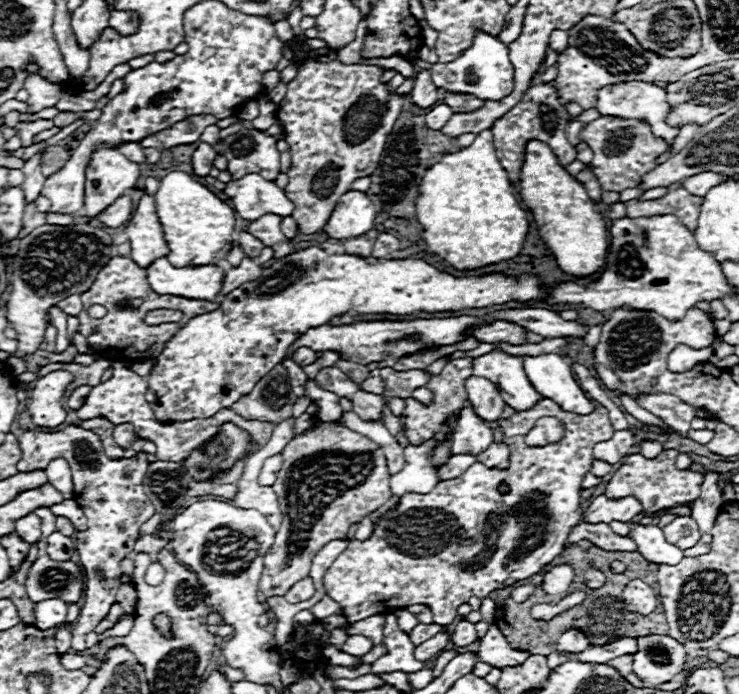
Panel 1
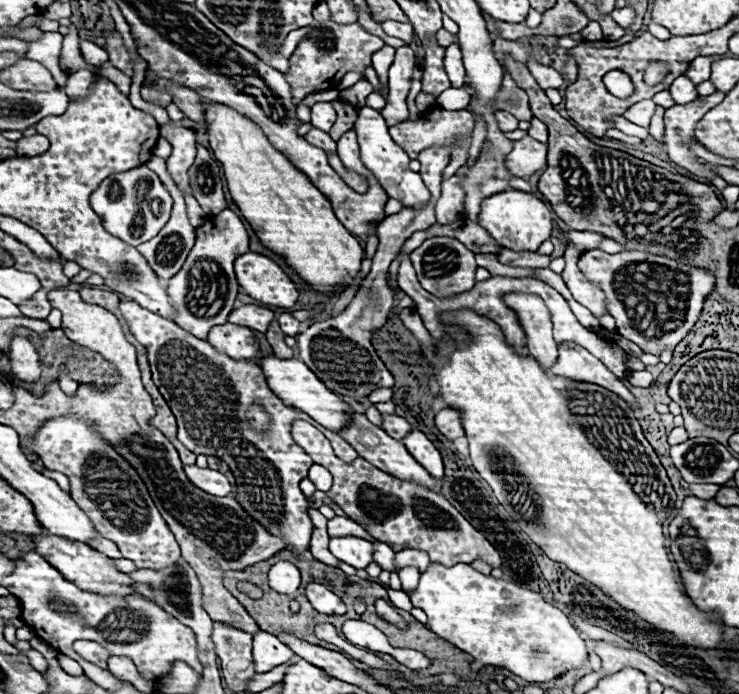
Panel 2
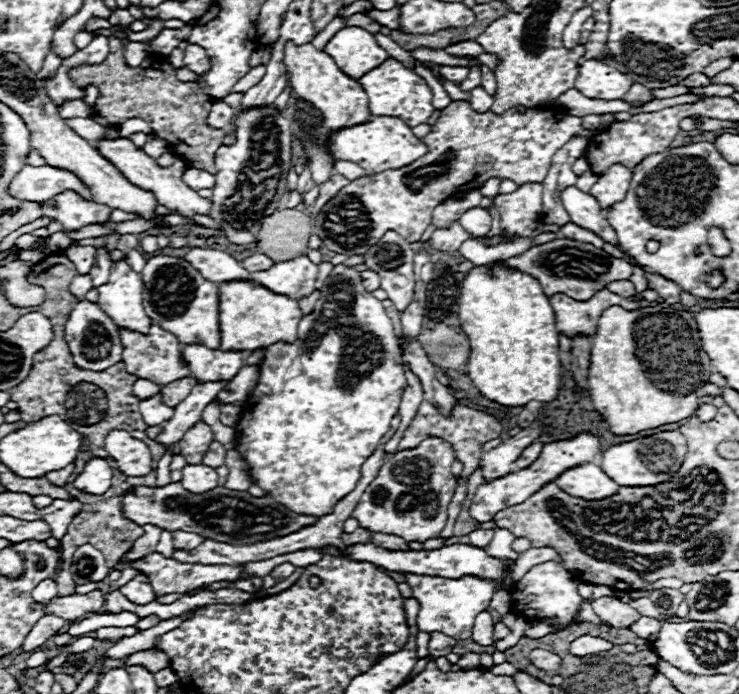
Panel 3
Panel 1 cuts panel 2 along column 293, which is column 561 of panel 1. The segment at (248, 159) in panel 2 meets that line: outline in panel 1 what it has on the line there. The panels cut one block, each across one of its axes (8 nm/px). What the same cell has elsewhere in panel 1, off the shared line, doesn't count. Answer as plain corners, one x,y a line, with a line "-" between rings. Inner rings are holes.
528,140
518,192
522,202
530,208
542,240
566,274
586,276
604,266
608,254
606,222
602,214
596,212
596,204
588,198
586,188
566,172
546,142

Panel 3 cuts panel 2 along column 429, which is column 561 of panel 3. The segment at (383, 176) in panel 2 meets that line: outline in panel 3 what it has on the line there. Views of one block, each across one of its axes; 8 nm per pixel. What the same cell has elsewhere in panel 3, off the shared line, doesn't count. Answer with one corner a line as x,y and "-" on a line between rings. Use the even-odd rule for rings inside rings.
568,186
560,192
562,196
562,204
564,204
564,210
568,212
570,220
586,230
592,230
596,232
598,236
602,236
608,244
616,244
618,246
618,240
616,240
616,232
612,230
612,226
608,224
608,220
602,216
602,208
600,204
594,200
594,196
578,190
576,186

